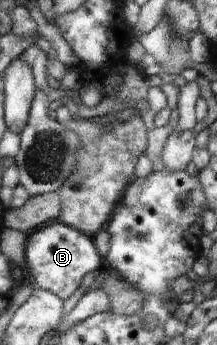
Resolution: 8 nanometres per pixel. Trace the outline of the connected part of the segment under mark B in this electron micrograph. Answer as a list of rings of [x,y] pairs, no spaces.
[[[59,221],[42,226],[27,237],[25,270],[35,288],[53,292],[64,302],[68,300],[86,274],[99,271],[105,260],[98,253],[94,238]]]

